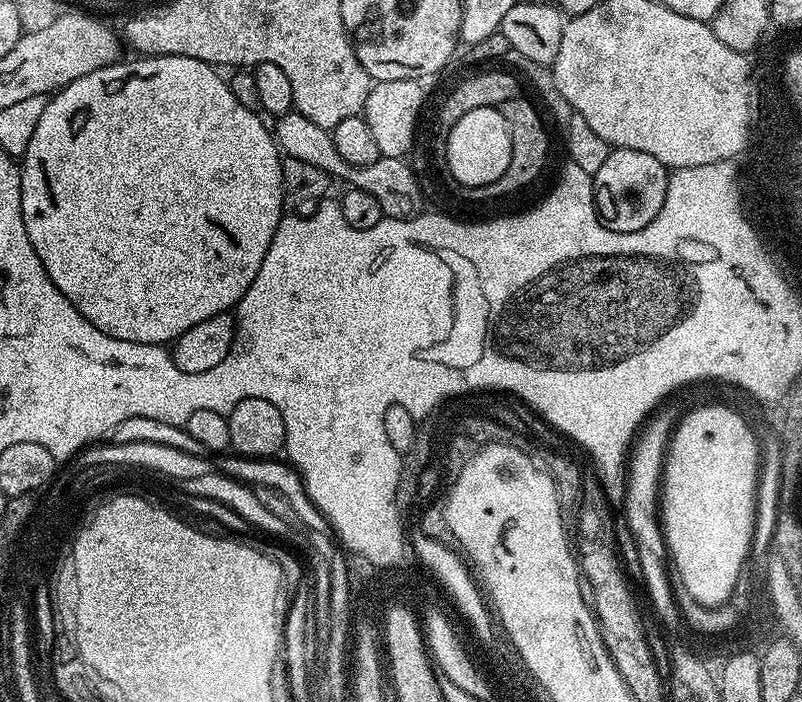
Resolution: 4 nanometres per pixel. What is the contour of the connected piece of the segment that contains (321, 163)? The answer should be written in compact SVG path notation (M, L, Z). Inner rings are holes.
M295 110L288 112L279 117L275 124L274 135L277 147L280 148L283 155L308 162L310 165L318 167L330 178L340 178L353 188L374 194L374 198L378 199L378 204L382 206L387 219L409 220L423 212L425 204L421 194L422 190L405 159L396 156L381 156L378 162L371 163L370 166L350 166L335 149L331 133L327 129L315 125L300 112Z

